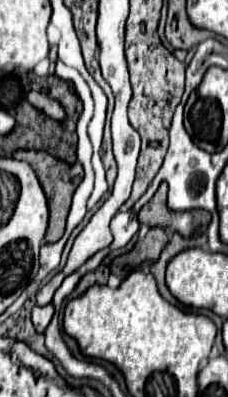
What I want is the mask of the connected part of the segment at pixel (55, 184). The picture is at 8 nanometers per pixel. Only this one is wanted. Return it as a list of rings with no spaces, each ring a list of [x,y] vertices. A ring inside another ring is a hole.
[[[36,151],[30,165],[40,179],[50,205],[50,225],[46,241],[56,243],[64,235],[72,193],[76,191],[78,179],[84,177],[84,169],[82,165],[70,167],[68,163],[48,155],[46,151]]]

